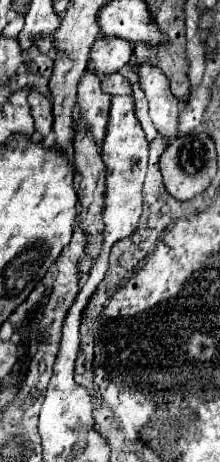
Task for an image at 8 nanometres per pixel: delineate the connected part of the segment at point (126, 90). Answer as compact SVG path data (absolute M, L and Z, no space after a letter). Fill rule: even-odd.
M120 72L106 76L106 78L102 80L102 90L104 90L106 94L110 94L110 96L114 96L114 94L132 94L130 82L128 82Z

